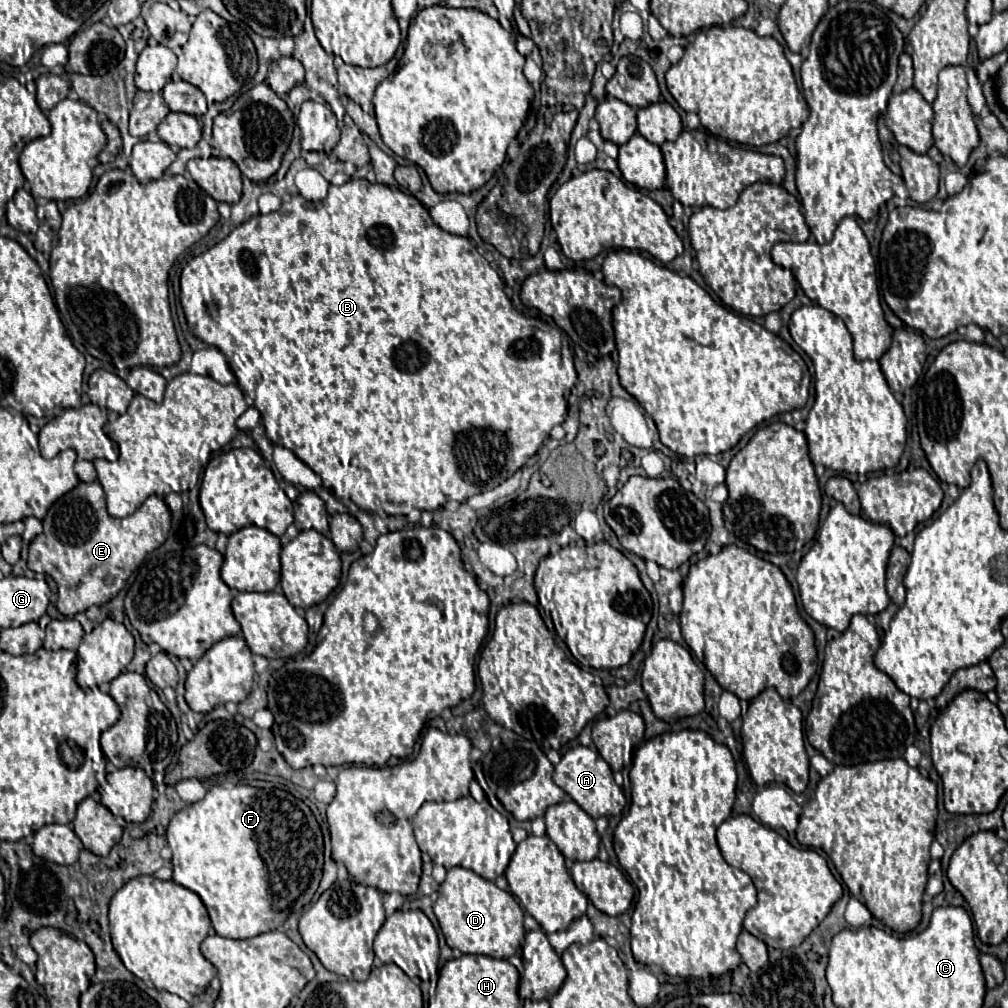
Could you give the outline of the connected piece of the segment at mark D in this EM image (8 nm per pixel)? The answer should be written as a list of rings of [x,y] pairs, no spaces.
[[[460,866],[450,868],[446,880],[440,884],[434,914],[440,922],[446,944],[450,948],[458,948],[462,954],[510,958],[518,952],[526,934],[522,926],[524,912],[520,912],[516,898],[510,892],[500,890],[494,882]]]

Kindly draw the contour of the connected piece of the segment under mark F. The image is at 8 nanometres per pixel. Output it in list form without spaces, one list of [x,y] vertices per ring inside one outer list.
[[[212,786],[200,802],[190,804],[170,820],[168,846],[172,850],[174,882],[202,898],[216,934],[226,938],[252,938],[278,930],[292,912],[310,904],[322,878],[324,842],[320,826],[302,800],[278,788]]]

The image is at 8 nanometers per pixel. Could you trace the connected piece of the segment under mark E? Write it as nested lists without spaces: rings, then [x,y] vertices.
[[[80,482],[50,506],[42,524],[42,534],[30,542],[28,568],[54,578],[58,586],[56,608],[74,618],[74,614],[86,612],[92,604],[102,606],[112,600],[146,554],[164,544],[170,530],[170,510],[164,498],[150,496],[134,514],[112,518],[106,510],[100,482]]]

